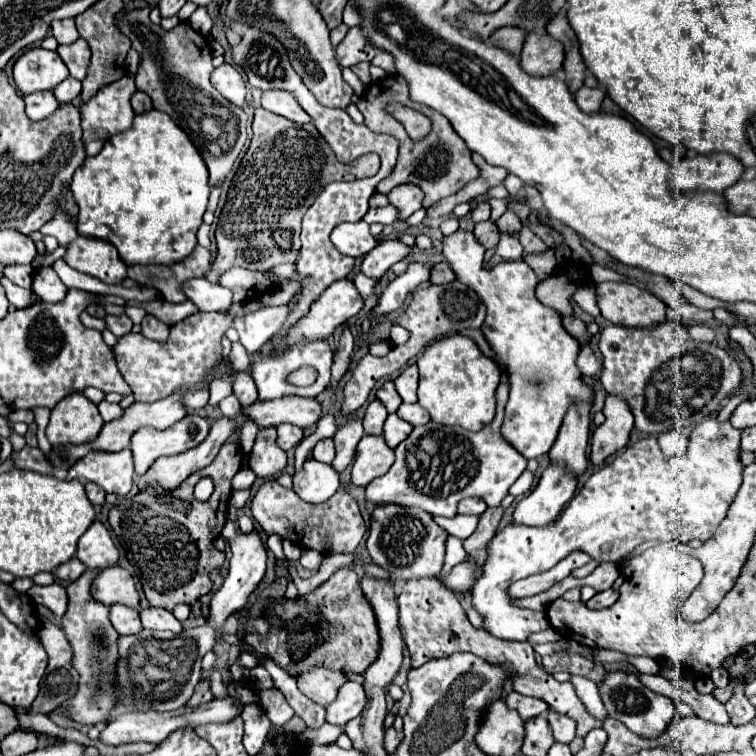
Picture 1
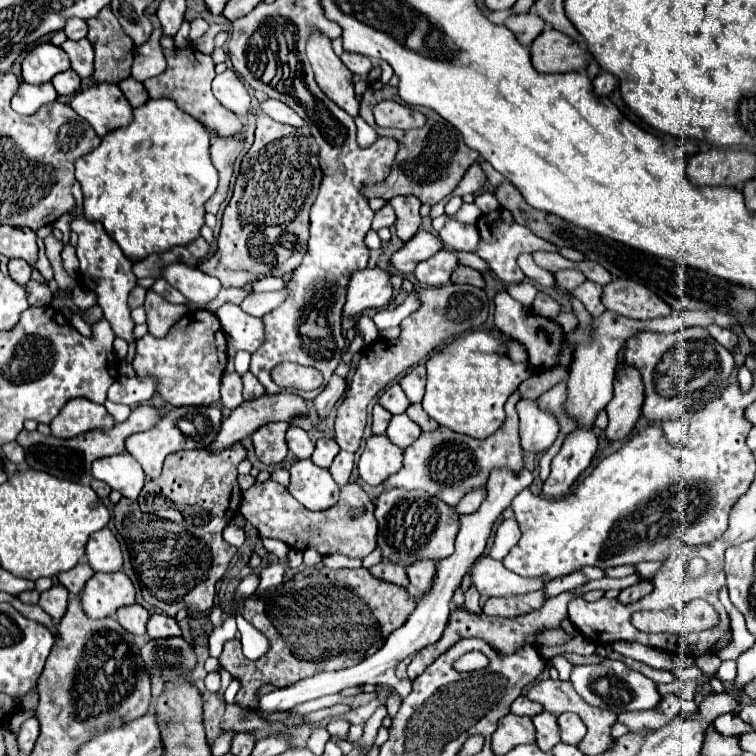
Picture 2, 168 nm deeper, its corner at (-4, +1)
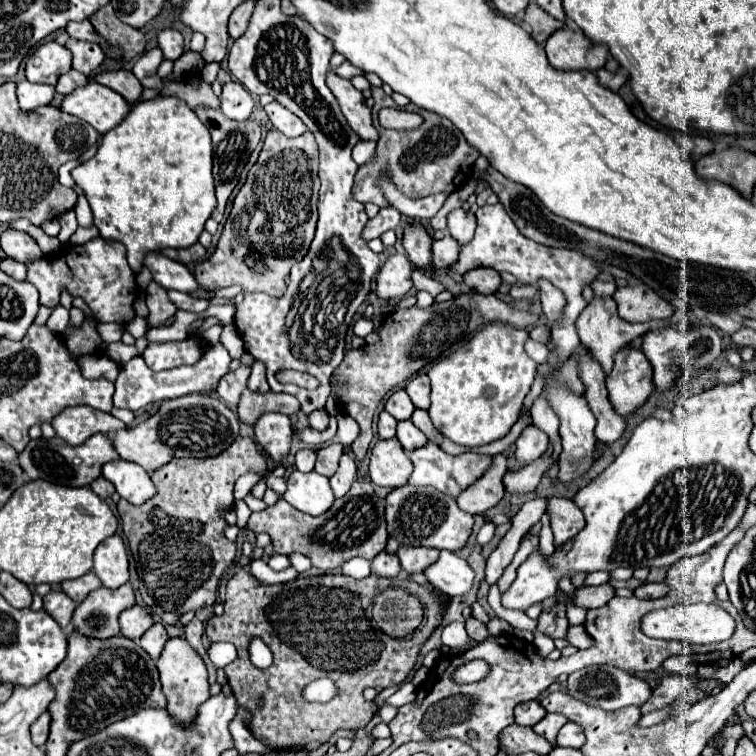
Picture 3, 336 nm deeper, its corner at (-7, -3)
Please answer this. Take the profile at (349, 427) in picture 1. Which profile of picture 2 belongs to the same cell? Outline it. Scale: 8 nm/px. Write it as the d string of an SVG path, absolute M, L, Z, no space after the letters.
M338 453L334 463L330 465L330 473L334 477L334 481L338 485L346 485L348 479L350 479L350 473L352 473L352 467L354 467L354 455L352 453Z

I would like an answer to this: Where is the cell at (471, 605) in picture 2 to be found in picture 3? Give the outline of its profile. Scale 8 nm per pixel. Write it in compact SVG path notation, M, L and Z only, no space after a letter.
M465 607L465 609L463 609L463 617L465 617L465 629L467 629L467 635L469 635L473 641L481 643L481 641L485 641L485 639L489 637L485 623L477 621L477 619L471 615L471 607Z

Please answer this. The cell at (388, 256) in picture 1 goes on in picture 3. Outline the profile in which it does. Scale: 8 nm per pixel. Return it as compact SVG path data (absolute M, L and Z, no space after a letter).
M451 235L433 241L431 259L433 259L433 267L437 271L451 265L451 261L455 261L455 257L459 257L459 243Z

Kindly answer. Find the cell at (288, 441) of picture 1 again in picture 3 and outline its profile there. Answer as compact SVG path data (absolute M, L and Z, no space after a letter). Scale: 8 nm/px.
M301 449L295 455L295 467L303 473L311 471L315 467L315 451L313 449Z

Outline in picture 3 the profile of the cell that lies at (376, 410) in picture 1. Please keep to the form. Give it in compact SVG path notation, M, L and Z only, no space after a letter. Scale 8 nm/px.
M381 411L379 415L379 423L377 423L377 433L381 439L391 439L395 437L395 427L397 427L397 419L393 415L389 415L387 411Z

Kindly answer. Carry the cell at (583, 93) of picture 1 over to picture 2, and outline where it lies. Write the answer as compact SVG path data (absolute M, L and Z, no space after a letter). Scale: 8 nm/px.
M600 73L594 77L592 85L594 85L594 93L604 97L604 95L610 95L612 89L616 87L616 77L612 73Z

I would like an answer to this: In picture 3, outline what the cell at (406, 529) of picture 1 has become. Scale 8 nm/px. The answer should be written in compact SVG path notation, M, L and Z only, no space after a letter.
M403 485L393 489L385 499L385 519L389 537L397 539L401 547L423 545L423 547L447 549L453 553L465 547L473 529L473 517L469 513L463 513L453 497L447 497L445 493L433 487Z

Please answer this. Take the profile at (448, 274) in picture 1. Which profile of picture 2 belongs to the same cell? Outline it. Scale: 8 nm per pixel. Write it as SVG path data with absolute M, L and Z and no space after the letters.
M460 265L460 269L456 269L456 271L452 273L452 281L454 281L454 283L476 285L476 287L480 287L480 289L486 287L482 273L476 271L476 269L472 269L472 267L464 267L464 265Z

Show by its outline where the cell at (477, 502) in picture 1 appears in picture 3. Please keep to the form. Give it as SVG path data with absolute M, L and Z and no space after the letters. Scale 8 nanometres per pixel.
M499 453L493 457L495 467L483 475L483 479L475 481L475 485L469 485L459 497L457 505L461 511L467 511L471 515L485 513L487 509L495 507L503 499L503 483L501 477L507 471L507 455Z

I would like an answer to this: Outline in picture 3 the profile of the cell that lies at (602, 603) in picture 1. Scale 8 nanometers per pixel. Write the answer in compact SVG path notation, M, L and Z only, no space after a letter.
M643 583L635 589L635 597L639 599L659 599L665 597L669 587L665 583Z

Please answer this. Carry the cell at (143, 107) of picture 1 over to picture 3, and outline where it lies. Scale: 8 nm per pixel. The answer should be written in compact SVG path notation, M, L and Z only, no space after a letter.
M115 69L115 71L99 73L95 81L111 87L113 91L119 91L119 95L123 95L129 105L135 105L143 93L143 85L129 69Z

